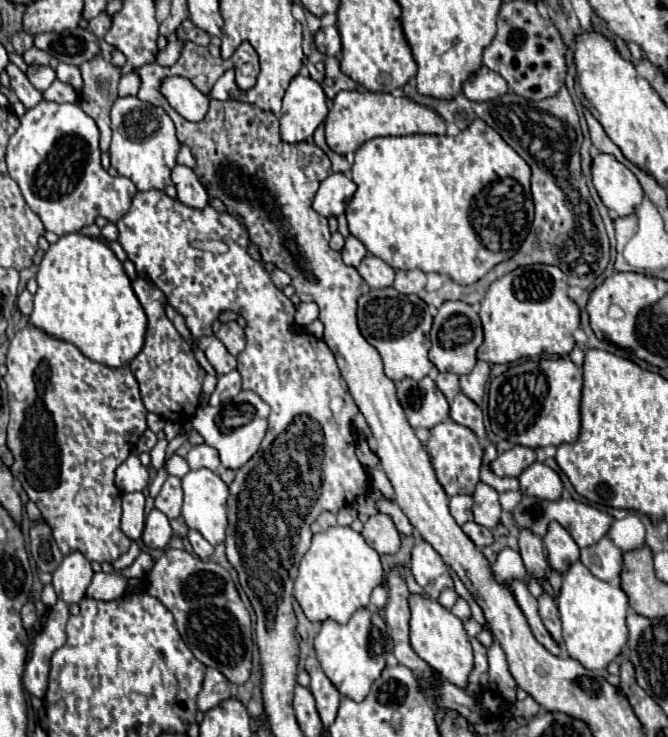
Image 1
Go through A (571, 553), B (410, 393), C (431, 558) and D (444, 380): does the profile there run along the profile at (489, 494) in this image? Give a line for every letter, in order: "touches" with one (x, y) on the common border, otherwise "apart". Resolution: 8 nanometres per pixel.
A: apart
B: apart
C: apart
D: apart

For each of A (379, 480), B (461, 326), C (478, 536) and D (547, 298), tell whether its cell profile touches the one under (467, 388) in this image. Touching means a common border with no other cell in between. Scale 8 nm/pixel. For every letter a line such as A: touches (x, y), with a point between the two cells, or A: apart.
A: apart
B: touches (471, 371)
C: apart
D: touches (485, 361)

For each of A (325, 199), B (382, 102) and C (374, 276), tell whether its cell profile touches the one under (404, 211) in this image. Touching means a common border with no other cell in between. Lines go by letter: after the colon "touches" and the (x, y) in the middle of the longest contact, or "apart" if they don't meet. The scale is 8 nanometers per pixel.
A: touches (354, 192)
B: touches (397, 135)
C: touches (382, 259)

